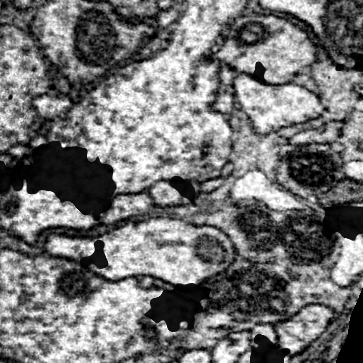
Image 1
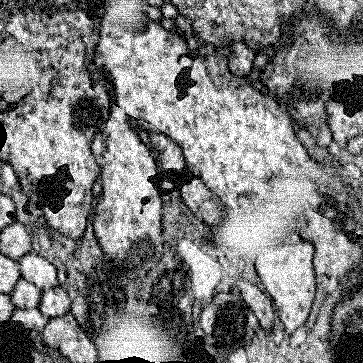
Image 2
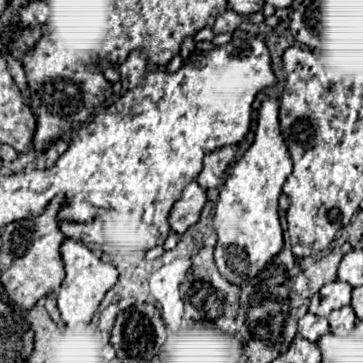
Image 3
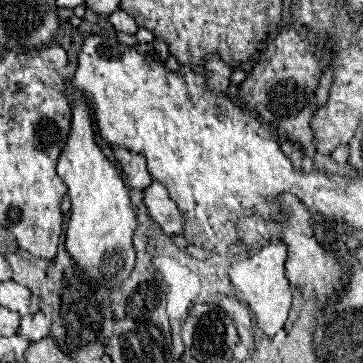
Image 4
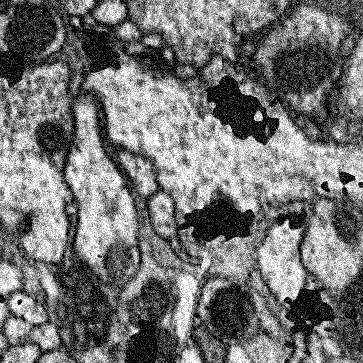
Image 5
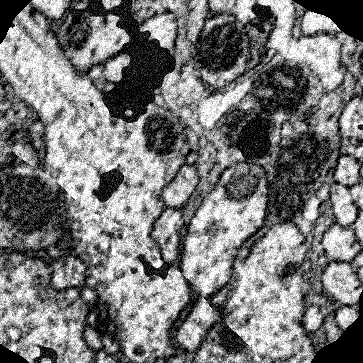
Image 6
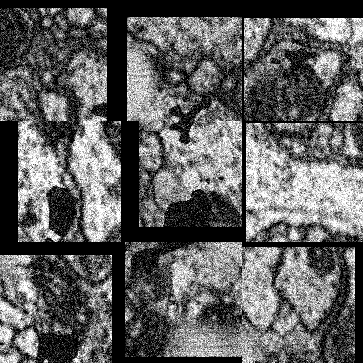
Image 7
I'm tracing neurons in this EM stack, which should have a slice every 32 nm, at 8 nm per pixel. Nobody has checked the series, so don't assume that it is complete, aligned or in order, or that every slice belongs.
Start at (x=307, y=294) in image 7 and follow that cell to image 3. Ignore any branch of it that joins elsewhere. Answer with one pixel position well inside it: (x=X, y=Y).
(x=30, y=261)

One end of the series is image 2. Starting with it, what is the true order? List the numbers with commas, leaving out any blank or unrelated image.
2, 4, 3, 1, 5, 6, 7

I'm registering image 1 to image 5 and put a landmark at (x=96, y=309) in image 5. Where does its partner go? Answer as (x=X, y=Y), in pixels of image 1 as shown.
(x=248, y=281)

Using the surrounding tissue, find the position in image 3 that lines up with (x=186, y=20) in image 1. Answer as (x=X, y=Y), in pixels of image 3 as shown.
(x=20, y=178)

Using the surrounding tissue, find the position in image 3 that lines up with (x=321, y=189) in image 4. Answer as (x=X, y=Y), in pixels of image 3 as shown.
(x=28, y=189)

